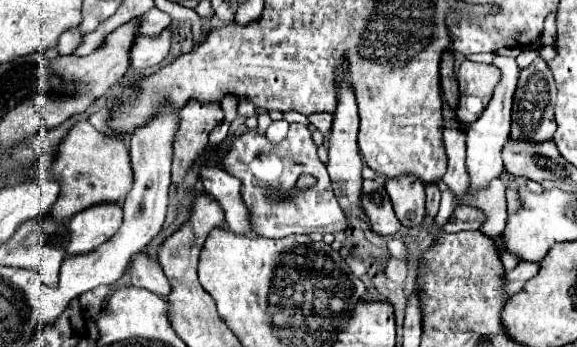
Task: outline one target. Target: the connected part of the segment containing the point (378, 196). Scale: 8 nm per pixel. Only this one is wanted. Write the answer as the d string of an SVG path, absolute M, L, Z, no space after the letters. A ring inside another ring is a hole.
M377 175L375 179L363 179L361 203L375 233L383 237L393 237L403 229L401 221L393 211L391 199L385 191L385 179L381 175Z

